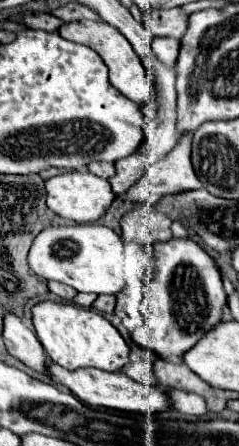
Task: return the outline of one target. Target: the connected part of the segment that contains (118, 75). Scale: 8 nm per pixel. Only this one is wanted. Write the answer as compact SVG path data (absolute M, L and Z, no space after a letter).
M77 21L77 23L65 23L59 29L59 35L65 37L67 41L73 43L81 43L91 47L107 65L109 69L109 83L121 91L123 95L127 95L131 101L139 103L145 111L147 123L155 119L157 113L157 89L153 85L153 81L147 77L147 71L143 67L143 61L139 61L139 55L135 53L135 49L131 49L131 43L119 33L119 29L103 23L103 21Z

